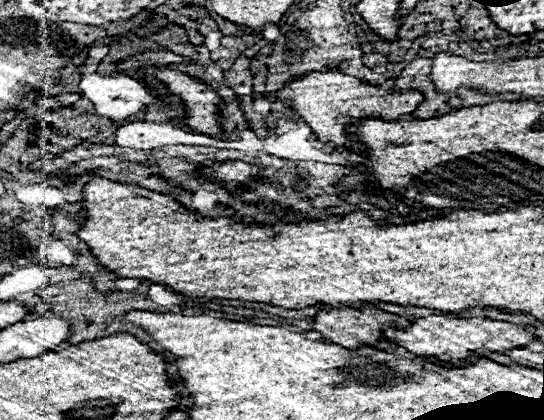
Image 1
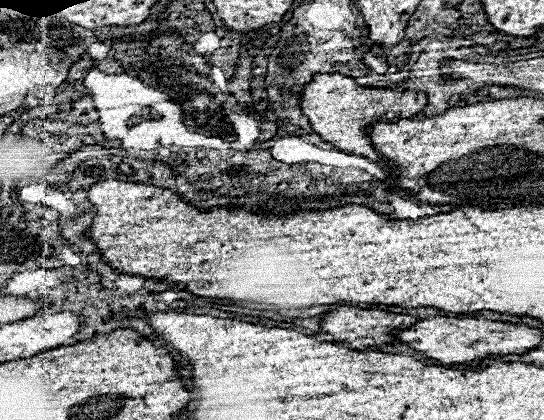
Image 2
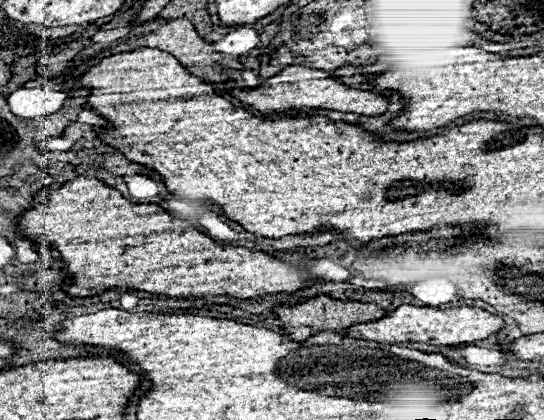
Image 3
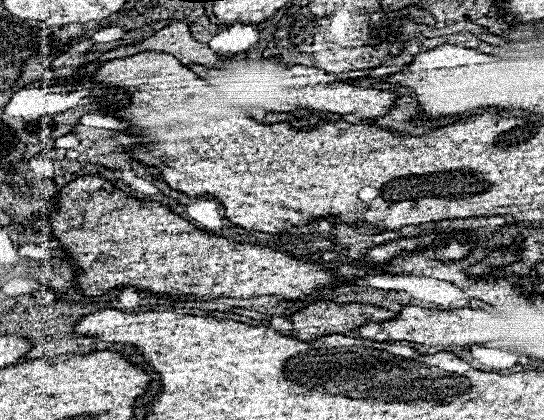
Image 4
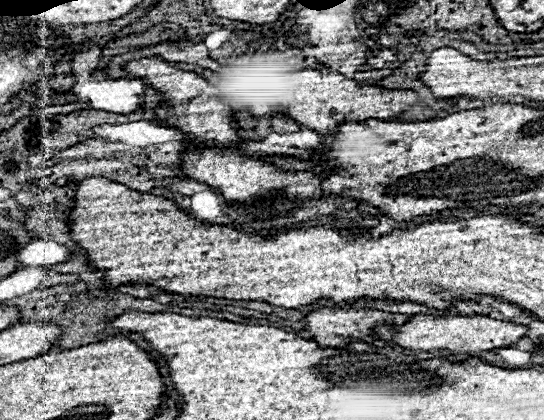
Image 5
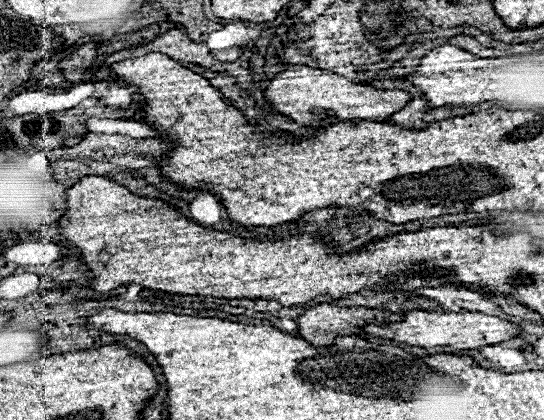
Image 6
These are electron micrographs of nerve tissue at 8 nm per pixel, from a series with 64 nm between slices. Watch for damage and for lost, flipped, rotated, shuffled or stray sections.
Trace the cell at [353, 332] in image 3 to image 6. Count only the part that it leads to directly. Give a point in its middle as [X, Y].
[466, 331]

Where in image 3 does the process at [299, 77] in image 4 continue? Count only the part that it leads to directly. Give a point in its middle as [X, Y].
[296, 88]

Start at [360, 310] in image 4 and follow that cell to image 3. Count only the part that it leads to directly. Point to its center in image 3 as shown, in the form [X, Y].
[322, 314]

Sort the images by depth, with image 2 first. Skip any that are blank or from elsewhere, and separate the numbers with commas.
2, 1, 5, 6, 4, 3

